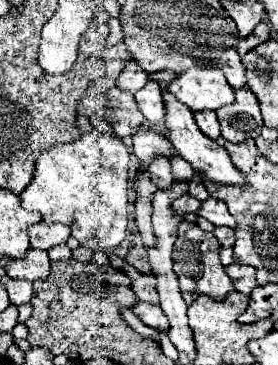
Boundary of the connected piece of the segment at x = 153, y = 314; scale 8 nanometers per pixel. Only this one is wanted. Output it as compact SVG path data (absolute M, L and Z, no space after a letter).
M136 302L132 306L132 312L150 328L158 328L158 330L168 330L168 322L166 322L166 314L162 314L160 304L148 304L148 302Z

